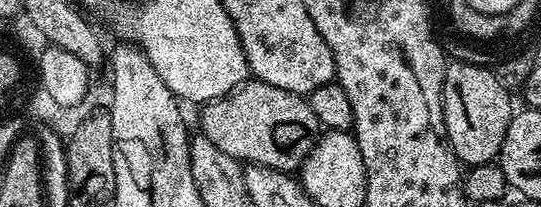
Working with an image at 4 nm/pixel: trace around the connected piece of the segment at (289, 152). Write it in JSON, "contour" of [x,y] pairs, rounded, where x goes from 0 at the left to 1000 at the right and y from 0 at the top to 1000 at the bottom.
{"contour":[[[473,377],[462,382],[420,464],[407,464],[403,483],[386,488],[370,527],[370,541],[370,652],[397,686],[397,705],[405,705],[412,744],[420,744],[447,797],[477,792],[536,841],[547,836],[564,787],[573,725],[586,700],[597,638],[590,570],[575,551],[575,512],[566,469],[549,464],[538,435],[516,435],[516,415],[501,415]]]}

